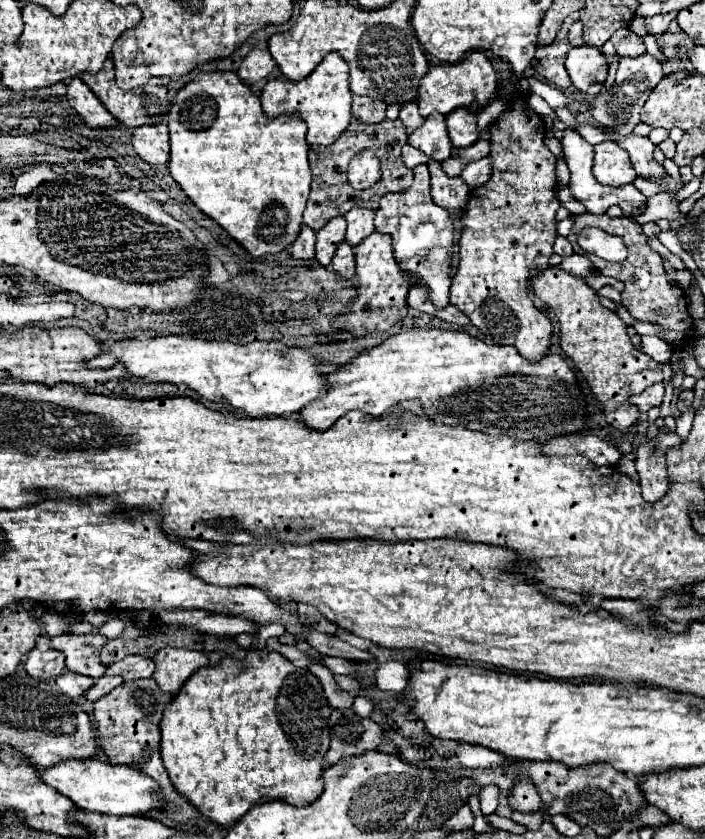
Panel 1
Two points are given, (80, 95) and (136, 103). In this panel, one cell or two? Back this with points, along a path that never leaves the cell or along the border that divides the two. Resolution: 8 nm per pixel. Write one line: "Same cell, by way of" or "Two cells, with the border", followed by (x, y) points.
Two cells, with the border (79, 76), (87, 84), (87, 87), (98, 96), (106, 110), (116, 120), (119, 120), (119, 123)

